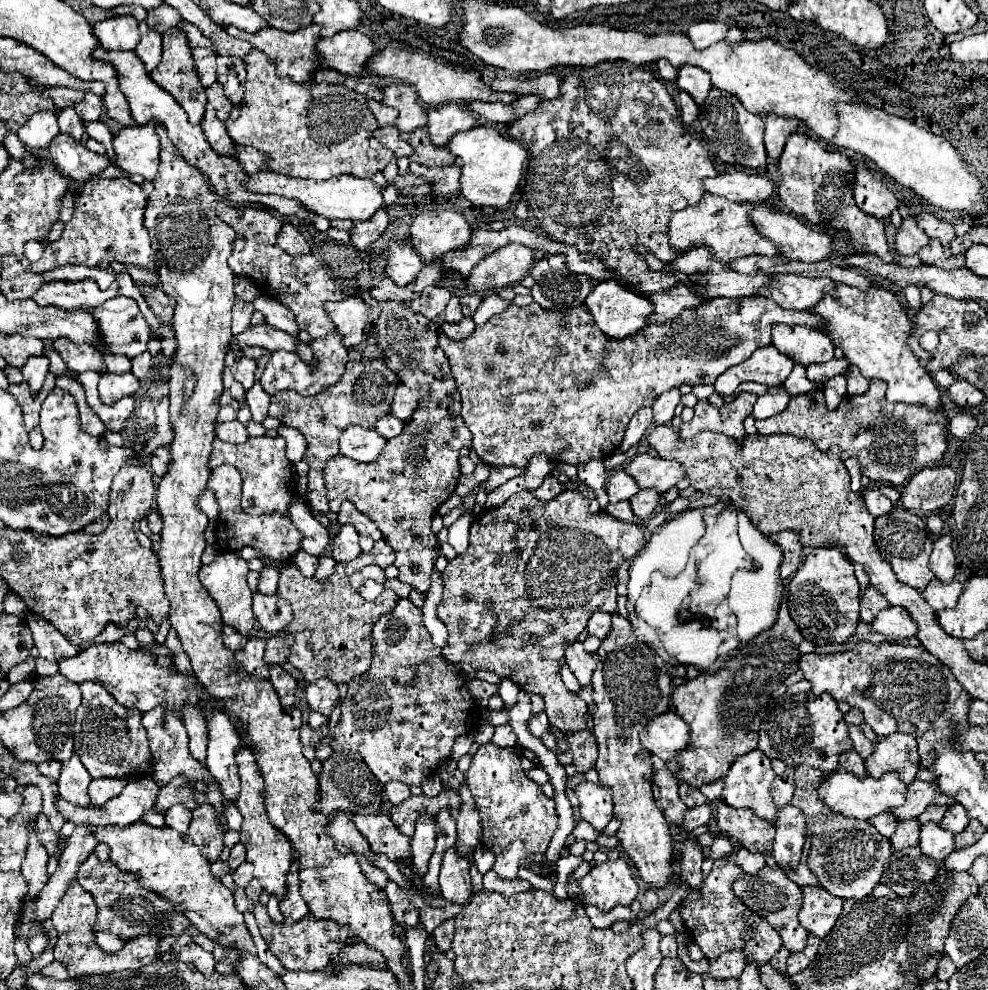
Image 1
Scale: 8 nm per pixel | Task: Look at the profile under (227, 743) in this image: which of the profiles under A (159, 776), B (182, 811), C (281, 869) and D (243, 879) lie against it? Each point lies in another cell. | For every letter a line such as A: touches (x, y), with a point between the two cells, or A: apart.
A: touches (210, 773)
B: apart
C: touches (237, 772)
D: apart

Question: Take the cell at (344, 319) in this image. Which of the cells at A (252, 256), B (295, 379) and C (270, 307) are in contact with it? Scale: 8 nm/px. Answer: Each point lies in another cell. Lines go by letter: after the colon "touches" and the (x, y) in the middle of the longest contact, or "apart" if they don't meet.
A: touches (326, 310)
B: touches (341, 338)
C: apart

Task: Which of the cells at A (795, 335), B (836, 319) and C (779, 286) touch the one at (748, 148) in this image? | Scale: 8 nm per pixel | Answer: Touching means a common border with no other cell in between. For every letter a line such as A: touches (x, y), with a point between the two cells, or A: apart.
A: apart
B: apart
C: apart

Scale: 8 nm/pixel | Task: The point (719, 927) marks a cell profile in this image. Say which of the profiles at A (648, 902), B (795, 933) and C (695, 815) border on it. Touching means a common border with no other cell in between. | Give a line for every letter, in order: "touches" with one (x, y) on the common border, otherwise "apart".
A: apart
B: touches (755, 912)
C: apart

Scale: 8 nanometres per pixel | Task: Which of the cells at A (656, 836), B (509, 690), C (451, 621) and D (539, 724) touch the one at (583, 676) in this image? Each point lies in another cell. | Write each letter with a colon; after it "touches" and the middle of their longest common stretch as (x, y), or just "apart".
A: touches (595, 667)
B: apart
C: touches (565, 649)
D: apart

